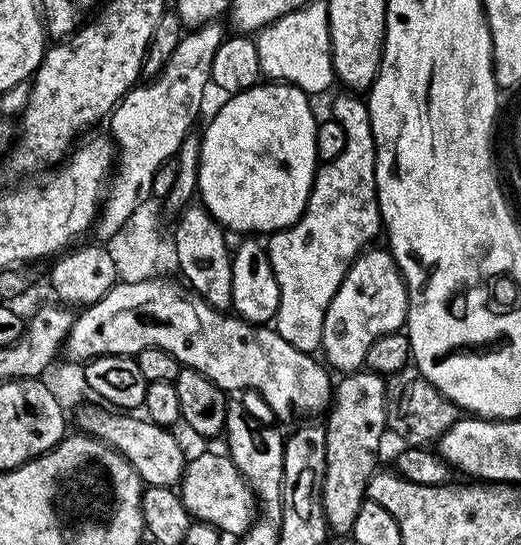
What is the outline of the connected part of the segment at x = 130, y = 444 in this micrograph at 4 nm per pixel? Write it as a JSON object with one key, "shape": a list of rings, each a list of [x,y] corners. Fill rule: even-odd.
{"shape":[[[88,404],[80,412],[79,431],[83,435],[93,436],[125,456],[145,485],[168,488],[179,485],[180,477],[184,474],[186,455],[183,446],[176,441],[175,431],[158,426],[143,415],[96,404]]]}

